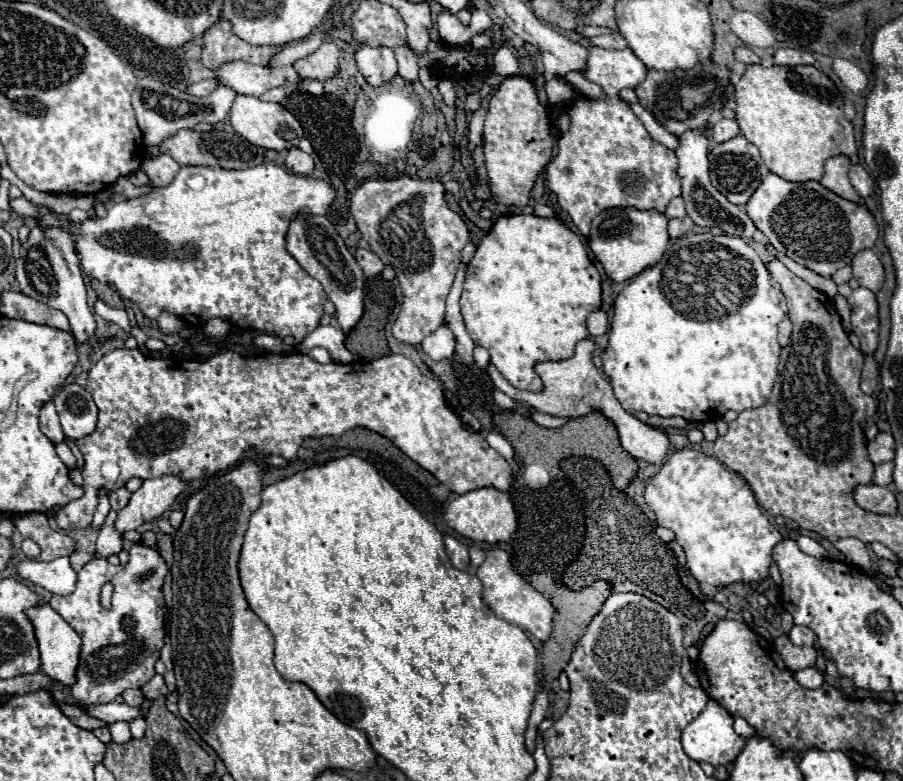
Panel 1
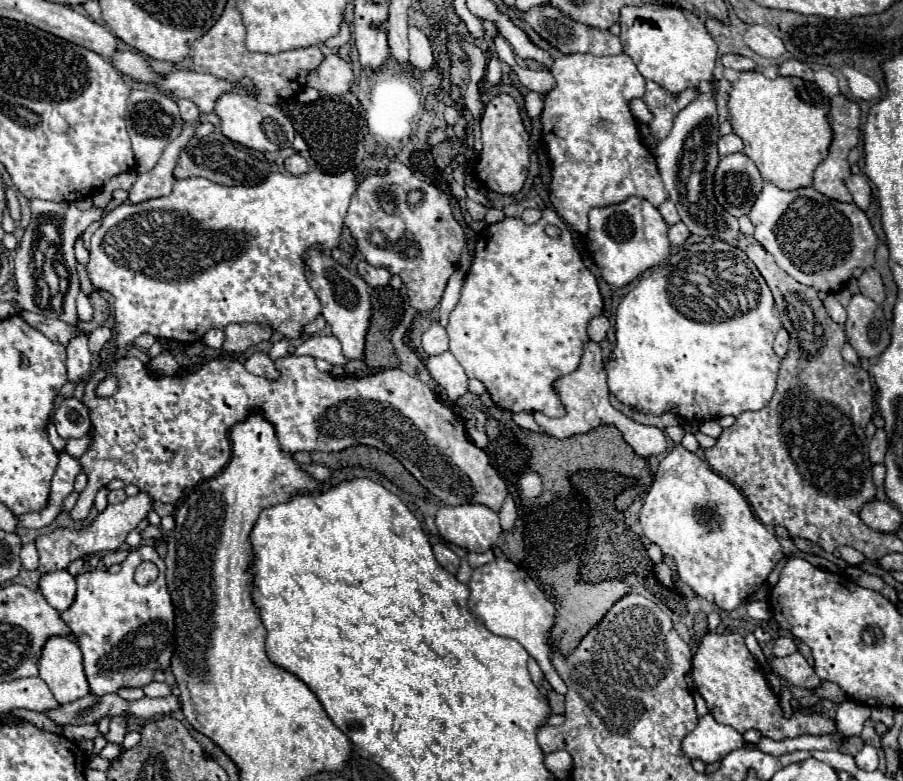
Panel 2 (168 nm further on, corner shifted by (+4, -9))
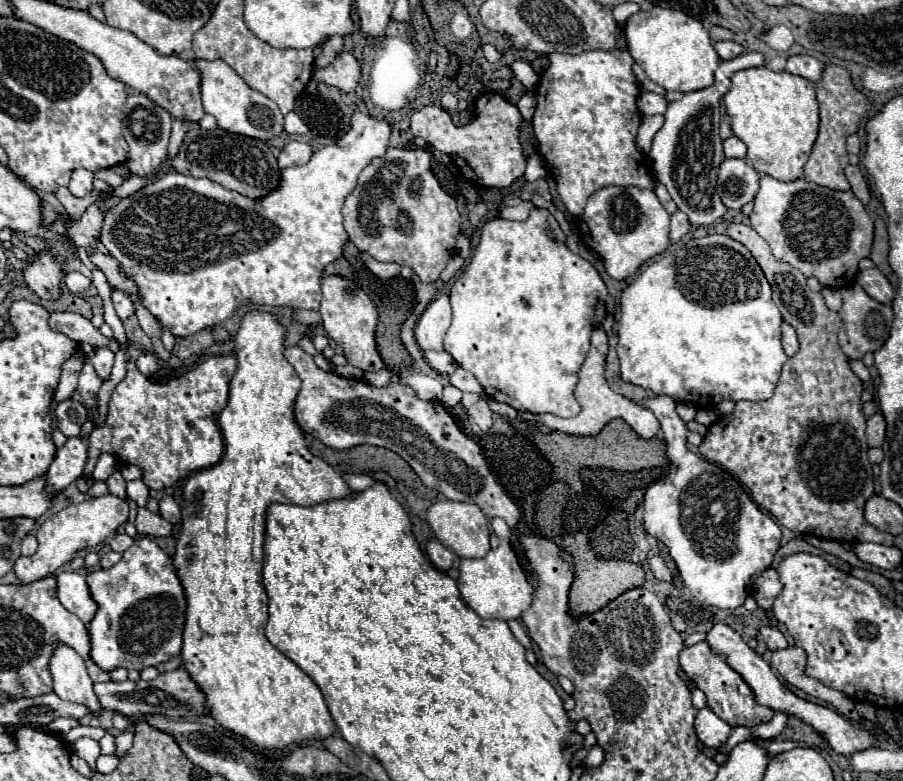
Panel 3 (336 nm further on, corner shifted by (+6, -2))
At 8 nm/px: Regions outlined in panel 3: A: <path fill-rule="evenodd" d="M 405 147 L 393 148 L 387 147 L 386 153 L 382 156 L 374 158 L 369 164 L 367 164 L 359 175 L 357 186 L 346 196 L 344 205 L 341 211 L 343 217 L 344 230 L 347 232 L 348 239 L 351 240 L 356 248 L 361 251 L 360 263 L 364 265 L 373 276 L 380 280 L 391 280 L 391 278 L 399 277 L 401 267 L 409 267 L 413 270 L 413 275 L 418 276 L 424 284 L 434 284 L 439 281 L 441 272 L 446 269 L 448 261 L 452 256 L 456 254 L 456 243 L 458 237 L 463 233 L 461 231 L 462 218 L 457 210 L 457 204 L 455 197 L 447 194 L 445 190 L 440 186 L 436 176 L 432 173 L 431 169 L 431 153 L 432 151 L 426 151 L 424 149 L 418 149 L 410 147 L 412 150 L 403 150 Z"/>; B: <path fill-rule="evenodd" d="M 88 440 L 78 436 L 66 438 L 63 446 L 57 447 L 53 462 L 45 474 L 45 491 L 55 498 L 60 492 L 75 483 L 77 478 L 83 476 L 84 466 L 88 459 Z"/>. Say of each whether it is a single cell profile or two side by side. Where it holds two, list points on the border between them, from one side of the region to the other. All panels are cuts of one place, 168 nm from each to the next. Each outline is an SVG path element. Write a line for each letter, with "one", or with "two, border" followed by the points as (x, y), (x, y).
A: two, border (361, 253), (366, 251), (379, 261), (394, 262), (401, 266)
B: one

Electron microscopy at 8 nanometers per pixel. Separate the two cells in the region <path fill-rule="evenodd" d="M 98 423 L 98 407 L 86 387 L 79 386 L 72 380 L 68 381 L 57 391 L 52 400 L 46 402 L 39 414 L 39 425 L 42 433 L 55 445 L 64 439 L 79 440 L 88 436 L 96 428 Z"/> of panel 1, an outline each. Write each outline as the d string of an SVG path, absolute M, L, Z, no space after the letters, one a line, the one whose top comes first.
M68 381L53 396L55 410L66 439L79 440L88 436L98 423L98 407L86 387Z
M52 400L46 402L39 414L39 425L42 433L49 438L55 445L60 444L66 438L61 428L61 422L55 410Z

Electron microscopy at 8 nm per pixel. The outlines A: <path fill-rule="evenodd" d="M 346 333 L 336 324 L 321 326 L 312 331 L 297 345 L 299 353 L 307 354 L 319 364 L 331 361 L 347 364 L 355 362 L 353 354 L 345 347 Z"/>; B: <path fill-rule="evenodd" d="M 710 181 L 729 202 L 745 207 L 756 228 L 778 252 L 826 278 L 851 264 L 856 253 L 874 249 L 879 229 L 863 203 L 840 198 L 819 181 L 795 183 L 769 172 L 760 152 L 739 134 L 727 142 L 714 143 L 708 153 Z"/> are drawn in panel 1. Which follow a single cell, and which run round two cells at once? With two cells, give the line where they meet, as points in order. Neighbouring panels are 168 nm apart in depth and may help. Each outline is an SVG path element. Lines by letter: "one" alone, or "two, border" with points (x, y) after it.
A: two, border (306, 353), (316, 345), (319, 345), (328, 352), (333, 360)
B: two, border (769, 172), (749, 196), (745, 205)

